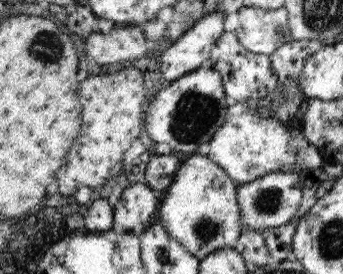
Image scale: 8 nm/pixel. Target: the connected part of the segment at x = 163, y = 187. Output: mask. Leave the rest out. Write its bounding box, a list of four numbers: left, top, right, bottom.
[145,152,183,195]

